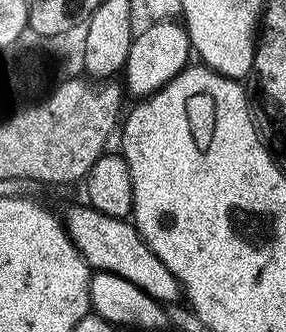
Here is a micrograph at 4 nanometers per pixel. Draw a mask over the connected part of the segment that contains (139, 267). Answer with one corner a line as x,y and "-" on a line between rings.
80,203
66,210
63,223
71,242
93,272
119,274
119,278
127,278
131,286
139,286
139,290
163,306
182,299
181,283
175,274
171,274
171,270
167,270
167,266
163,266
163,262
159,262
159,254
147,246
145,239
137,232
136,224
128,219
111,218
111,214
90,208
88,203

